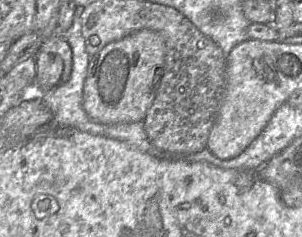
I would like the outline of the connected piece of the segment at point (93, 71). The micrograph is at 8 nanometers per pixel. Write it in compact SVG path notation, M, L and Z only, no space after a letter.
M143 29L102 48L91 57L83 87L83 108L101 124L143 121L164 72L165 43L155 31Z

